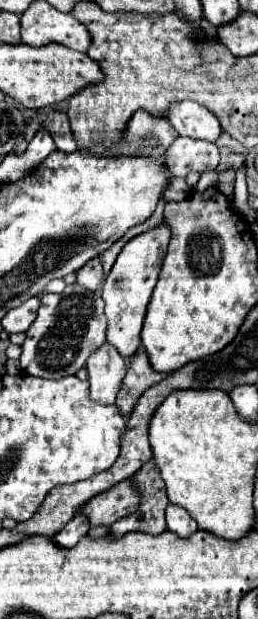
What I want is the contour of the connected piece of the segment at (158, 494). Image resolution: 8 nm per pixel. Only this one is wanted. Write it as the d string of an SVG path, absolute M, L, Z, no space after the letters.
M149 460L145 468L141 468L131 480L135 480L135 490L139 494L139 506L133 514L117 520L109 526L109 534L113 538L121 538L127 532L145 532L145 534L161 534L167 530L165 524L165 508L169 504L165 482L157 472L157 464Z

